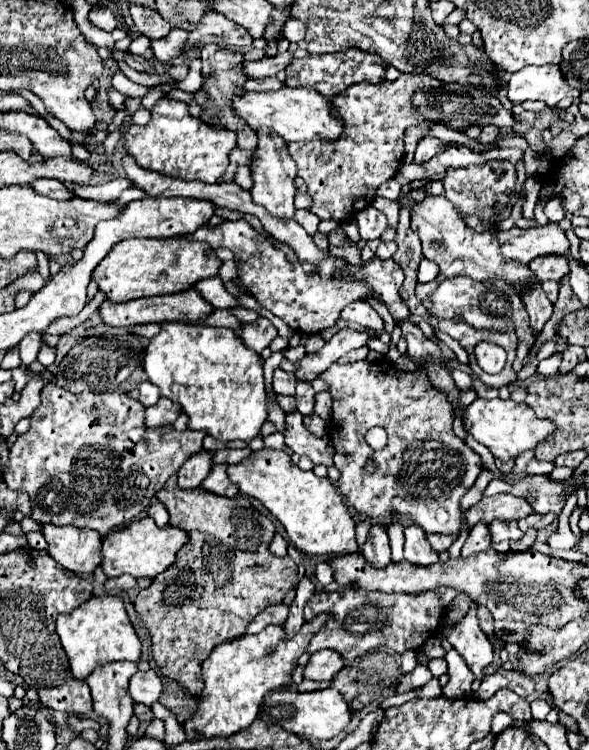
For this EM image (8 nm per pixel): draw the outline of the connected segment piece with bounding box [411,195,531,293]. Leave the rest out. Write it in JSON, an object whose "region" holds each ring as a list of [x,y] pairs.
{"region":[[[429,195],[425,201],[415,203],[413,213],[411,213],[411,227],[421,237],[423,255],[429,261],[435,261],[439,265],[439,275],[435,278],[437,285],[445,277],[467,275],[467,277],[471,277],[475,281],[483,281],[483,283],[503,279],[509,285],[513,285],[517,293],[521,293],[531,279],[531,271],[527,265],[515,265],[515,261],[503,261],[503,257],[499,257],[499,245],[495,245],[497,227],[487,233],[471,231],[465,225],[463,217],[459,217],[459,211],[445,197]]]}

